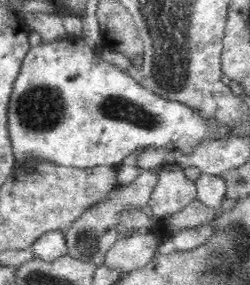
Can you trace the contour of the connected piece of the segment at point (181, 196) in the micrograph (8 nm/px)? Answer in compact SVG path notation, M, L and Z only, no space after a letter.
M178 163L164 165L161 171L149 202L154 223L180 212L197 199L195 182L186 178L183 168Z

